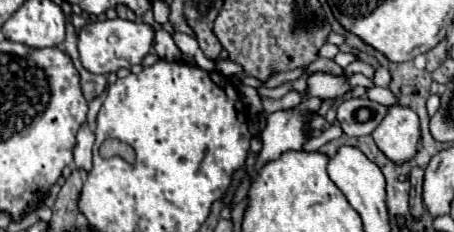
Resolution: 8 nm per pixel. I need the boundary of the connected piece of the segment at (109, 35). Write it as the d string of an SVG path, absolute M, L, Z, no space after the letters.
M121 18L105 20L105 22L91 22L81 28L79 32L79 58L85 70L93 74L111 74L119 68L131 68L141 64L141 60L153 48L153 28L143 22L127 22Z

